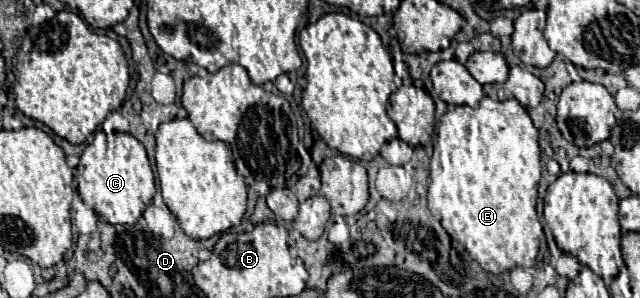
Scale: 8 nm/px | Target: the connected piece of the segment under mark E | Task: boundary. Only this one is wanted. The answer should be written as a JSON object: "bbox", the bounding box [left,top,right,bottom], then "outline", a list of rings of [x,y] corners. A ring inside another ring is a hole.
{"bbox":[429,96,543,274],"outline":[[[485,96],[479,108],[451,106],[439,120],[437,144],[431,156],[429,172],[429,208],[439,208],[441,226],[471,254],[471,258],[483,270],[501,274],[513,266],[529,268],[535,264],[543,238],[543,226],[535,212],[537,186],[541,180],[541,152],[537,128],[517,100],[499,102]]]}

